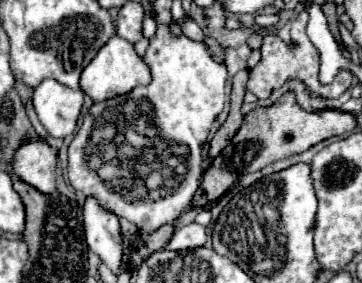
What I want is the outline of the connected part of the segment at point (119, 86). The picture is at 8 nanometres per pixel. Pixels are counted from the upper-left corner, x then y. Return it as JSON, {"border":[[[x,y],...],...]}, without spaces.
{"border":[[[112,36],[100,48],[100,52],[94,56],[94,60],[84,68],[84,72],[80,76],[80,88],[94,102],[102,102],[102,100],[108,100],[108,98],[120,96],[120,94],[128,94],[136,86],[146,86],[150,82],[152,82],[152,76],[150,76],[148,64],[136,54],[134,44],[130,44],[128,40],[124,40],[120,36]]]}

